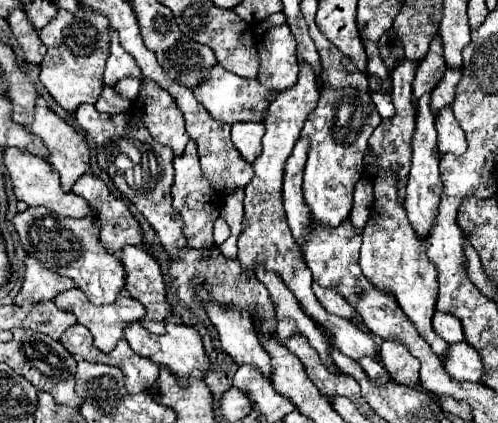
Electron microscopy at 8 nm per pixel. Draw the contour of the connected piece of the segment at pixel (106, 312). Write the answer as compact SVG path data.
M71 288L67 292L61 292L55 300L53 300L61 310L67 310L67 312L73 312L77 322L87 326L93 334L93 342L97 348L101 348L103 352L111 352L115 348L115 344L123 338L123 328L133 322L133 320L141 320L143 314L145 314L145 308L143 304L139 304L135 298L127 296L125 292L119 292L117 300L113 304L105 304L105 306L95 306L87 300L87 296L79 290L79 288Z

